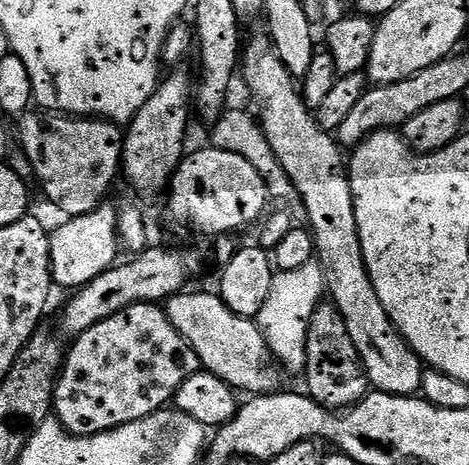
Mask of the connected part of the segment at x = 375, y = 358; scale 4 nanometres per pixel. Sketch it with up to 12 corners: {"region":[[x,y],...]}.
{"region":[[268,34],[244,44],[259,122],[299,191],[370,388],[423,364],[375,293],[347,159]]}

